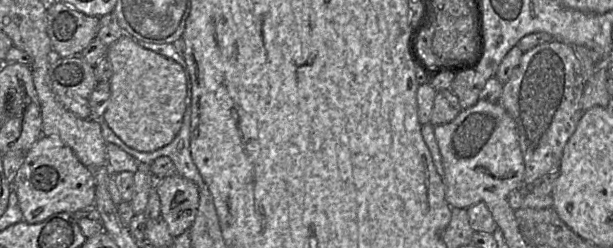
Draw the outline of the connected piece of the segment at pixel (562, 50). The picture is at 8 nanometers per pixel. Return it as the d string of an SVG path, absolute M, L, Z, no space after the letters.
M552 40L523 53L519 64L503 85L499 104L516 125L524 159L524 186L530 187L536 179L560 168L564 148L584 112L581 98L586 82L573 46Z

